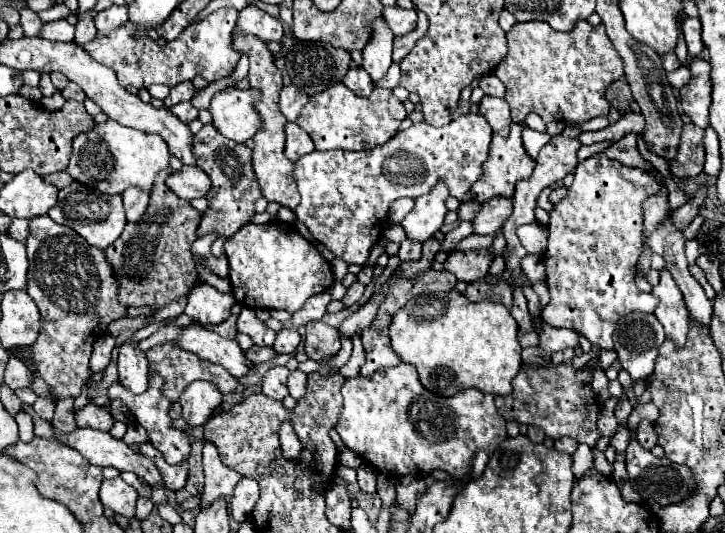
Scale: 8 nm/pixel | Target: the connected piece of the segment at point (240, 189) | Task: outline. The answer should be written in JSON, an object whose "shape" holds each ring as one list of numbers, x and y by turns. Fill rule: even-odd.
{"shape":[[209,123,195,135,193,155,197,157,197,167,201,167,211,177,211,189,205,195,209,207,207,213,201,215,201,225,197,227,197,235,203,237,205,233,217,233,217,237,231,237,251,221,251,217,255,215,253,205,261,197,261,189,251,167,251,149,247,149,241,143,233,143,225,139]]}

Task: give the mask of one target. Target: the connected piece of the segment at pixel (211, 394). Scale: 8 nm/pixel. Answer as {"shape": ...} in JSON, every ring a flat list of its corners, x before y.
{"shape":[[195,381,183,391,179,399,181,409,183,409,181,417,187,421,187,425,201,427,213,415,213,411,221,405,221,397,223,395,213,383]]}

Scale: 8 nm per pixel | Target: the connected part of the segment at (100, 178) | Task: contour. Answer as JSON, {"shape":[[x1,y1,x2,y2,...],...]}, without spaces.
{"shape":[[107,119,105,123,95,125,89,133,81,133,73,139,73,153,67,165,67,173,79,183,93,185,107,195,123,193,129,187,151,191,155,175,169,167,169,157,171,153,167,143,155,133,123,127,121,123]]}

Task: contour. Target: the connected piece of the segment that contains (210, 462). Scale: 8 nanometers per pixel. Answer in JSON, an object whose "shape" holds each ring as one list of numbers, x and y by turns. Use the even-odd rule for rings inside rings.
{"shape":[[205,443,203,447,203,469,205,469,205,489,203,489,203,507,209,505,213,499,223,497,235,489,235,485,241,481,239,473,233,469,227,469,217,453,217,447,213,443]]}

